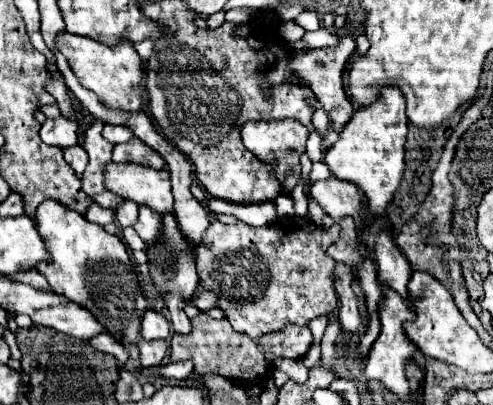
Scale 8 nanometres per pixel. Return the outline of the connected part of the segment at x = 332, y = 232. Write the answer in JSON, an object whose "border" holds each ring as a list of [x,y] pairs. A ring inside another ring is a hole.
{"border":[[[304,217],[292,219],[294,223],[276,221],[264,227],[252,227],[244,221],[224,225],[216,219],[206,229],[204,245],[196,249],[200,285],[218,295],[216,307],[226,313],[238,333],[260,337],[290,323],[308,325],[312,319],[330,315],[338,307],[332,287],[334,279],[330,277],[336,261],[326,255],[326,249],[336,241],[340,225],[334,223],[330,229],[324,229],[303,221]]]}

